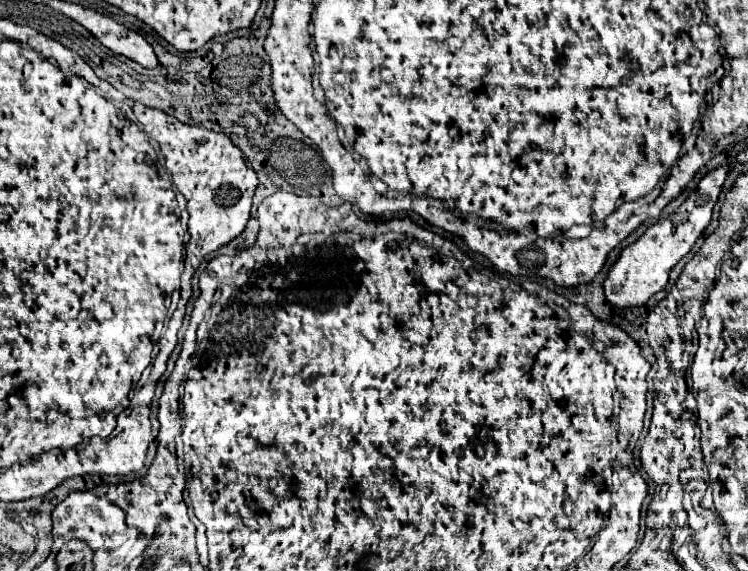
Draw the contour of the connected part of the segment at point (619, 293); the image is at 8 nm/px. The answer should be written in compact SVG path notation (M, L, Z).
M719 166L715 170L711 170L697 186L697 192L691 194L691 198L685 200L685 204L679 208L679 216L669 216L667 220L657 222L655 226L651 226L637 242L629 244L619 260L615 262L615 266L609 270L607 280L603 282L605 288L605 296L609 300L611 306L615 308L635 308L635 306L645 306L647 300L661 292L669 280L669 272L671 268L689 254L689 250L693 248L695 240L701 236L701 232L709 226L711 222L713 208L717 204L717 198L721 194L723 182L727 178L729 168L727 166Z

